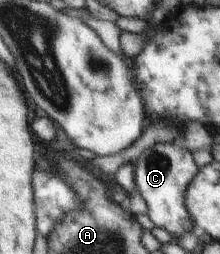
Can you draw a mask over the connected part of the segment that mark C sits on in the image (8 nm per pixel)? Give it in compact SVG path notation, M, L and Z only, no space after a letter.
M157 142L144 149L134 165L135 190L141 194L147 204L147 215L158 228L181 238L185 232L194 230L193 217L185 207L185 191L197 175L199 168L195 159L185 147L174 142Z

